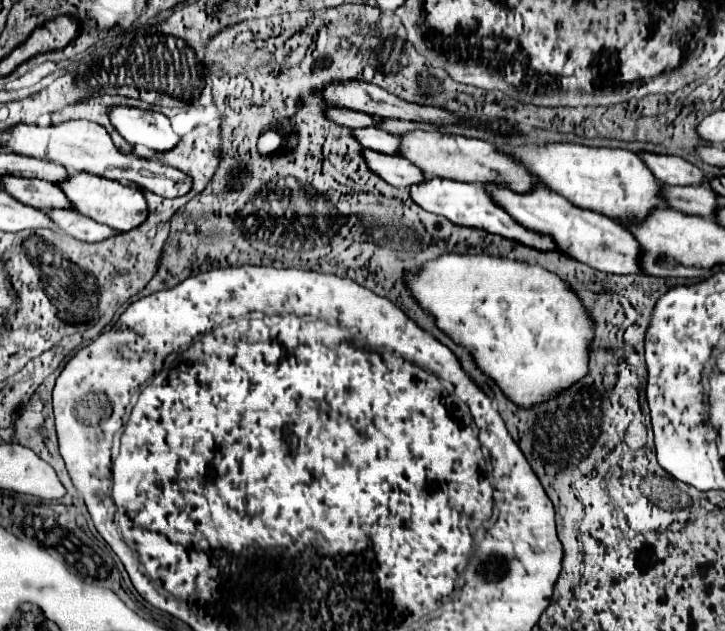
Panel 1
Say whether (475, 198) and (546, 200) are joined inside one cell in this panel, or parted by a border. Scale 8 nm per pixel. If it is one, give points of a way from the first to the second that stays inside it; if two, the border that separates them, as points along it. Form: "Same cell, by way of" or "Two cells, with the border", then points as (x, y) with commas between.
Two cells, with the border (479, 183), (479, 186), (482, 186), (483, 190), (490, 195), (490, 199), (493, 199), (494, 203), (497, 203), (498, 207), (501, 207), (513, 219)

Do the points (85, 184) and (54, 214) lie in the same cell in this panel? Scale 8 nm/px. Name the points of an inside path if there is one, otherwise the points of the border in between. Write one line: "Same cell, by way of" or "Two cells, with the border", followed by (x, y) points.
Two cells, with the border (71, 208), (74, 208), (78, 213), (85, 215), (87, 218), (93, 219), (96, 223), (107, 225), (110, 229), (117, 232)

